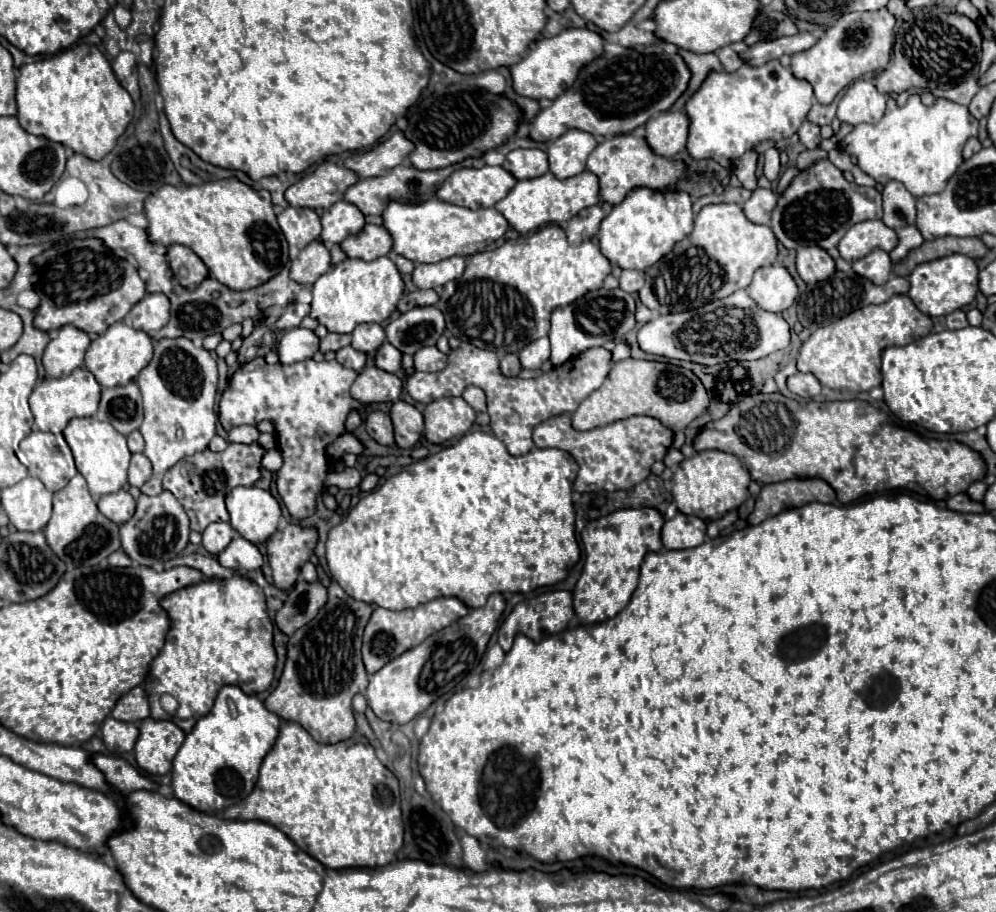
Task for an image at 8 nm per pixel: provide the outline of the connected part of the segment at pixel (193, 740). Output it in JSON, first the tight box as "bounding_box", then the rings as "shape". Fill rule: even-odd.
{"bounding_box":[171,686,281,814],"shape":[[[223,686],[213,710],[187,734],[173,760],[171,786],[175,798],[205,814],[219,814],[247,798],[255,788],[267,750],[275,744],[279,726],[281,718],[269,712],[257,696],[245,694],[239,686]]]}

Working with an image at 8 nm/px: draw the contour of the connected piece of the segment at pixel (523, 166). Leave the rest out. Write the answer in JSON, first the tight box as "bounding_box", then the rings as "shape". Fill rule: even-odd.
{"bounding_box":[503,148,549,180],"shape":[[[519,148],[507,154],[503,168],[509,170],[517,180],[527,180],[549,172],[549,160],[547,154],[539,148],[531,148],[531,150]]]}

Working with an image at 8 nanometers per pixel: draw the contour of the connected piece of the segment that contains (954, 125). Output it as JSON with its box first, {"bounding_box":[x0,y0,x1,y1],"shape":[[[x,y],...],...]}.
{"bounding_box":[843,94,979,198],"shape":[[[911,94],[905,106],[887,100],[887,112],[877,124],[861,124],[843,140],[843,150],[857,158],[859,168],[873,180],[887,184],[889,180],[903,182],[907,190],[919,198],[939,194],[957,166],[963,162],[963,146],[971,136],[977,136],[979,122],[969,114],[967,106],[937,98],[933,106],[925,106],[919,94]]]}

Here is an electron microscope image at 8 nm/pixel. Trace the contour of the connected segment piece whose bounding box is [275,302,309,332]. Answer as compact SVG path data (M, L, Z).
M293 302L293 304L289 304L289 306L285 308L285 312L283 312L283 316L277 320L275 328L277 328L277 330L283 330L283 332L285 332L285 330L291 330L291 328L297 328L307 314L309 314L309 304L297 304L297 302Z

